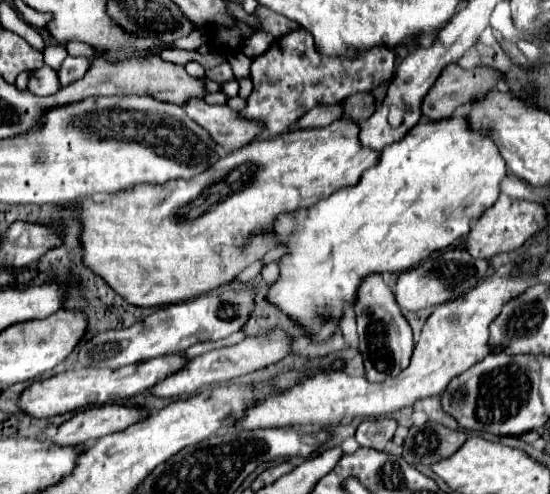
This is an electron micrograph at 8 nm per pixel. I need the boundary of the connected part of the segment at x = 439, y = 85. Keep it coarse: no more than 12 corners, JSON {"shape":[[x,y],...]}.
{"shape":[[447,66],[423,98],[429,120],[469,110],[497,86],[499,74],[479,66]]}

